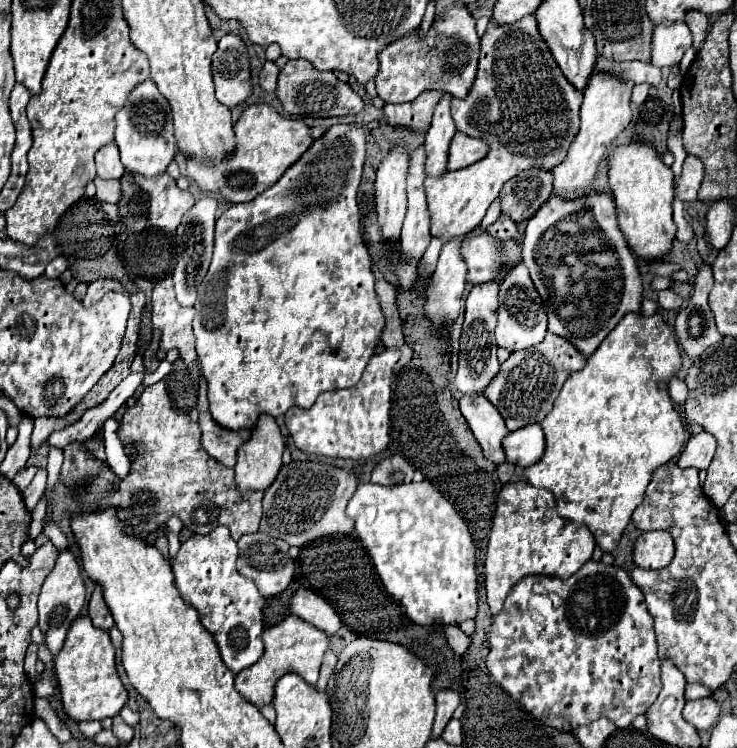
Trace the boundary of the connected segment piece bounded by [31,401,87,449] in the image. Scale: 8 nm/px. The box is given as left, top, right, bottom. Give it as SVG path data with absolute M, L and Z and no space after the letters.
M81 401L81 405L77 405L77 409L73 409L73 413L67 413L65 417L41 417L41 419L35 419L35 429L33 429L33 435L31 435L31 449L37 449L45 443L45 439L57 431L57 429L63 429L71 423L77 423L83 413L87 411L87 403Z

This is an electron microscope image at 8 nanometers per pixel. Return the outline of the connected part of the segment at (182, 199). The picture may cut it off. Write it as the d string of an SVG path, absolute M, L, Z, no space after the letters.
M163 173L161 177L153 177L153 179L135 175L135 181L151 197L151 207L149 207L151 225L167 233L173 233L177 225L181 223L181 217L195 203L193 195L189 191L181 191L175 185L175 179L169 177L167 173Z

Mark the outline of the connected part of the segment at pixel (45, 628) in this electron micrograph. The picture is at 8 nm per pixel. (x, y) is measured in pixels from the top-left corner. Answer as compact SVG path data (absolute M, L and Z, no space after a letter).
M69 549L61 551L55 563L55 569L49 573L39 593L39 627L47 639L47 647L53 657L61 651L67 629L73 623L73 619L77 619L83 603L85 603L85 585L81 579L81 569Z

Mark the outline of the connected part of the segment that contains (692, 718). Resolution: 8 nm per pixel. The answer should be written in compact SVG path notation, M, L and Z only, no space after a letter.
M713 697L687 701L685 709L683 709L683 717L691 725L695 725L697 731L711 729L719 721L719 713L721 713L721 705Z

